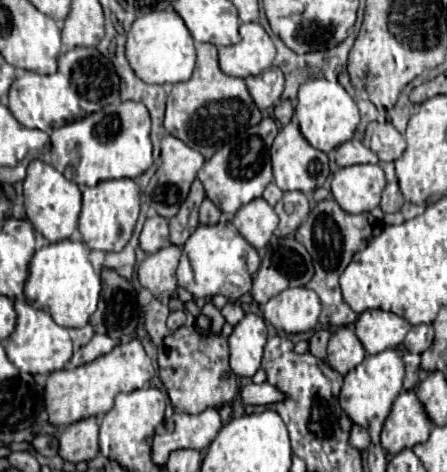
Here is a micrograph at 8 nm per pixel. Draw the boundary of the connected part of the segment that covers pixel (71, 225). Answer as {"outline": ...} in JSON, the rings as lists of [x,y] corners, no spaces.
{"outline":[[[32,160],[28,164],[28,174],[24,178],[24,208],[26,216],[48,242],[60,242],[70,238],[70,234],[78,226],[78,214],[82,206],[82,194],[80,188],[66,180],[54,166],[44,164],[42,160]]]}

